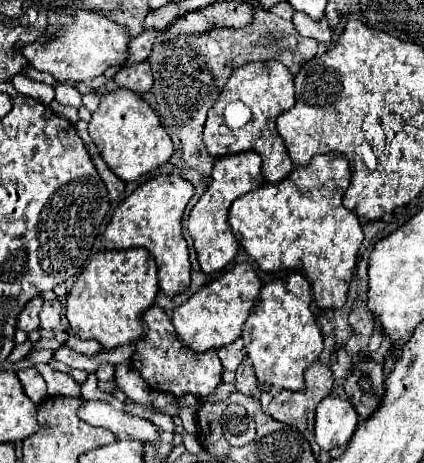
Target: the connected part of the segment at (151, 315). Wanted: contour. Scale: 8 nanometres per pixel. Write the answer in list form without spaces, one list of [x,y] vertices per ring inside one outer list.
[[[150,306],[142,322],[146,326],[144,336],[136,342],[136,350],[132,356],[132,368],[142,374],[142,378],[148,382],[148,386],[156,392],[168,392],[176,398],[182,398],[186,394],[194,396],[208,396],[216,390],[216,386],[222,382],[222,364],[216,354],[216,350],[206,350],[206,352],[194,352],[190,350],[176,334],[170,316],[158,308]]]

